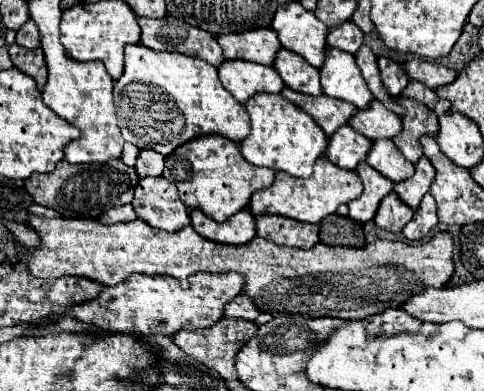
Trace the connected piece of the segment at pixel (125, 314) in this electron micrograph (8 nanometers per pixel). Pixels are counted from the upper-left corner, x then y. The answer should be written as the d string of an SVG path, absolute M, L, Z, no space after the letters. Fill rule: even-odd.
M238 272L226 274L194 274L178 280L170 276L142 276L134 274L130 280L118 286L106 286L102 296L90 302L74 306L74 318L88 322L106 332L134 334L134 336L172 336L178 330L210 328L224 316L224 306L234 300L246 286L246 280Z

